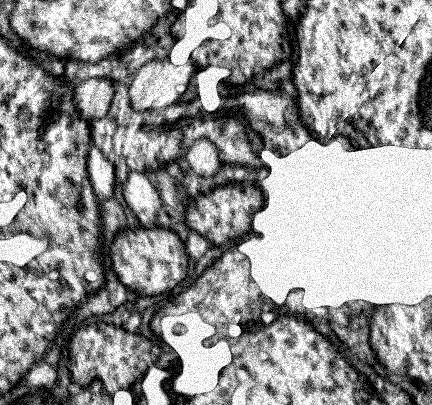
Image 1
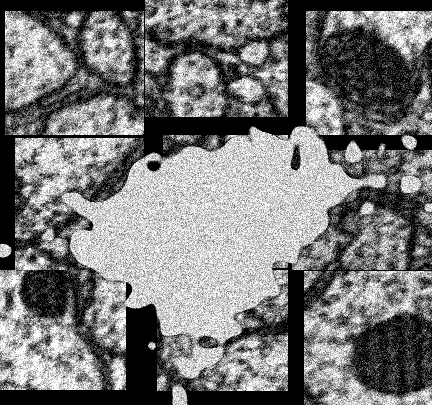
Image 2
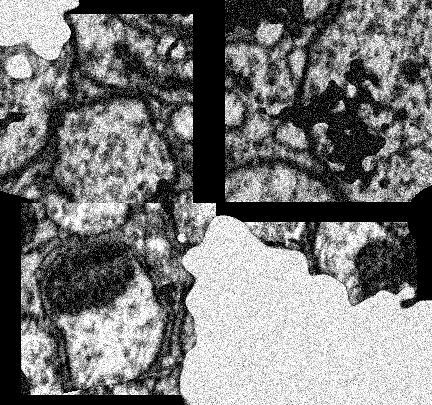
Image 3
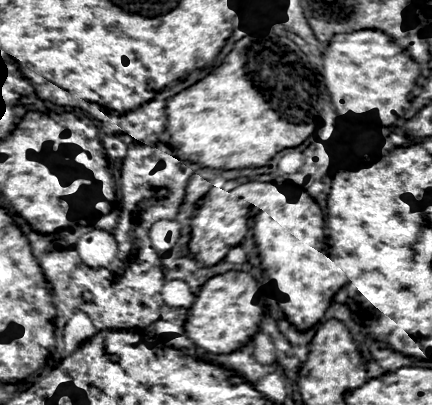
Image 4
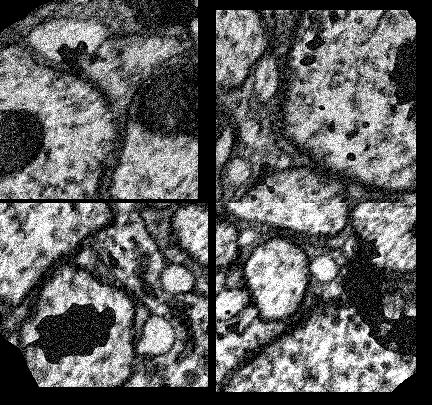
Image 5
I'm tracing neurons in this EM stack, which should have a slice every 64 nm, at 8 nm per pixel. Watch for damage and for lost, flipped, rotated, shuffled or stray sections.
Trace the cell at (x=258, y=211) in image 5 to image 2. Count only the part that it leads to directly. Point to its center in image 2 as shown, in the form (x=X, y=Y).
(x=13, y=59)

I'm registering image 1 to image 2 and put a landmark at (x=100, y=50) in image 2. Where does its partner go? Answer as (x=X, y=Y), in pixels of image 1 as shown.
(x=230, y=222)

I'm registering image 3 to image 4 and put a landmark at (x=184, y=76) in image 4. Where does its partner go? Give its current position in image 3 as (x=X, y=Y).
(x=58, y=368)

